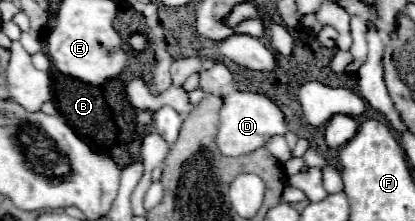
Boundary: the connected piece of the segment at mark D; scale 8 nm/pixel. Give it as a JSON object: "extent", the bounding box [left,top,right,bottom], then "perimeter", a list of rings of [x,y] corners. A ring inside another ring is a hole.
{"extent":[218,91,286,155],"perimeter":[[[232,91],[224,95],[224,105],[220,109],[220,131],[218,131],[218,147],[224,155],[248,155],[258,147],[266,145],[274,135],[286,135],[286,117],[280,107],[260,93],[242,93]]]}

